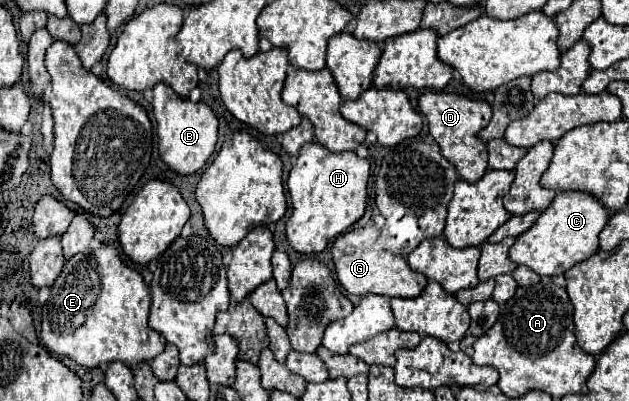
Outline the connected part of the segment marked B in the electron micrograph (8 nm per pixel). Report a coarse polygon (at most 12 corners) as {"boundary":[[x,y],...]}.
{"boundary":[[159,83],[159,155],[193,175],[213,155],[217,117]]}

